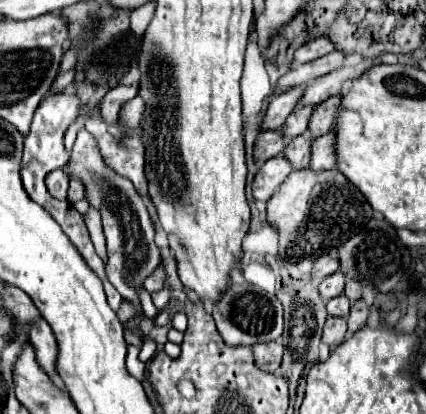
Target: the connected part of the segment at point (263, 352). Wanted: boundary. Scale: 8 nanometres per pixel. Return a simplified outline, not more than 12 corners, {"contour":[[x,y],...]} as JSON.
{"contour":[[280,341],[254,345],[260,369],[280,369],[284,347]]}

